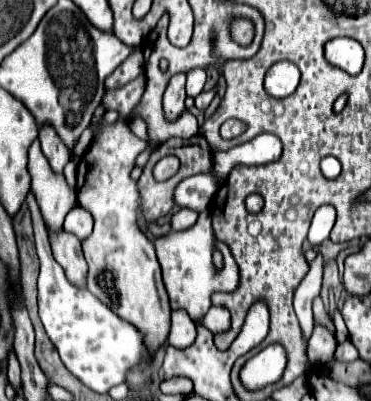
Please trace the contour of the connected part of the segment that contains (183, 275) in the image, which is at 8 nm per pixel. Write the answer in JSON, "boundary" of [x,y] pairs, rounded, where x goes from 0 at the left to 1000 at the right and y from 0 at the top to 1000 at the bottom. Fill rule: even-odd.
{"boundary":[[[547,526],[536,531],[536,546],[520,566],[499,571],[499,576],[456,576],[439,591],[423,591],[412,601],[418,626],[423,626],[423,646],[434,656],[434,676],[439,676],[439,706],[445,721],[456,731],[456,756],[461,771],[499,771],[509,781],[509,791],[520,800],[542,796],[563,766],[569,766],[569,731],[585,726],[585,716],[596,716],[596,696],[585,696],[590,681],[580,681],[574,656],[569,656],[569,636],[574,636],[574,616],[585,616],[590,601],[580,601],[574,576],[569,576],[569,546],[563,531]]]}

